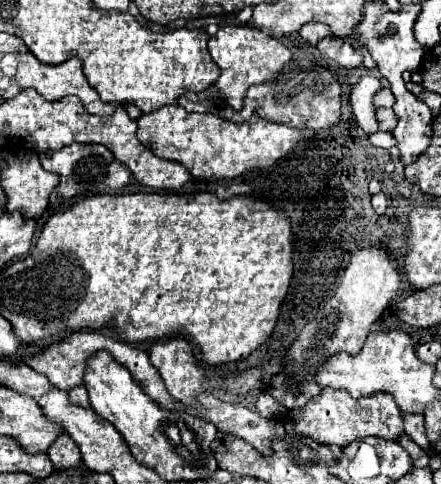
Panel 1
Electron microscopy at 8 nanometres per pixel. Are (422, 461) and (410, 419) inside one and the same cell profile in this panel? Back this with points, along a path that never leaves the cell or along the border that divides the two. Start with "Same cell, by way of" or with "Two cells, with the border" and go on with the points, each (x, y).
Two cells, with the border (404, 433), (407, 433), (421, 448), (423, 448), (423, 450), (427, 451)

